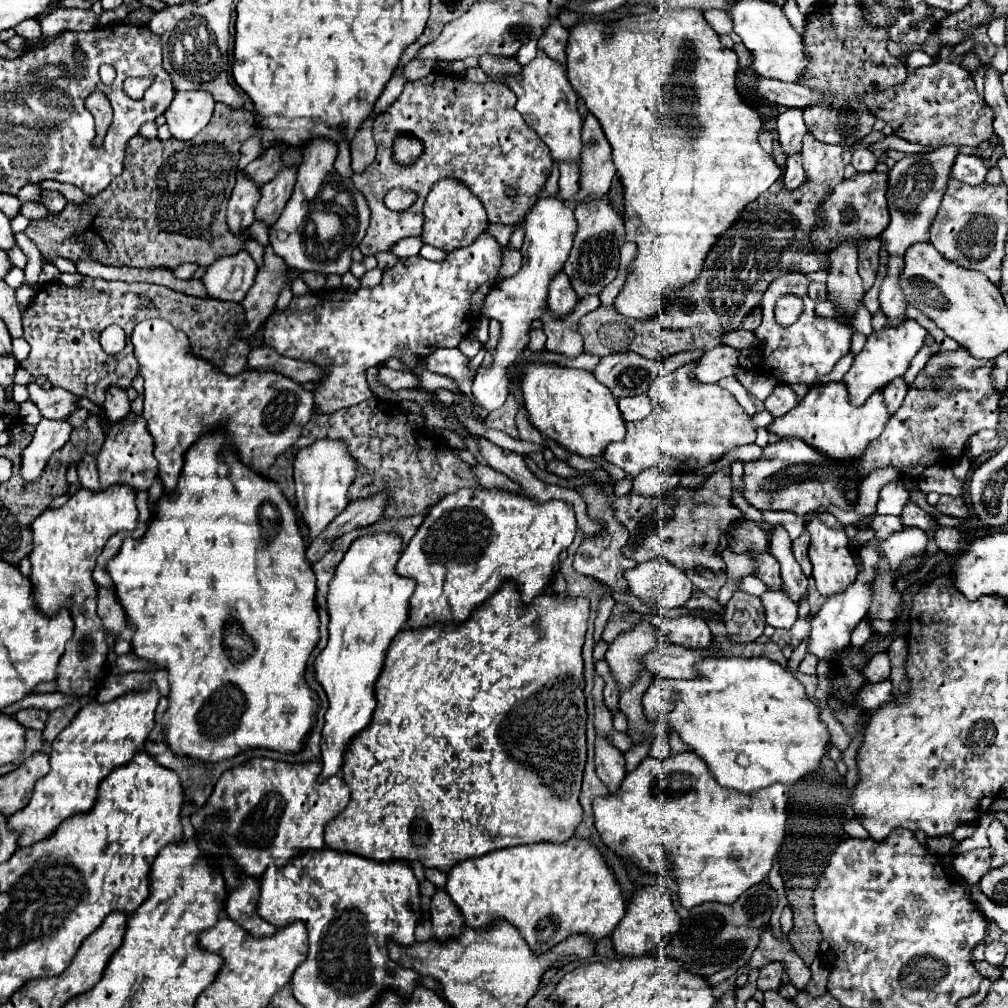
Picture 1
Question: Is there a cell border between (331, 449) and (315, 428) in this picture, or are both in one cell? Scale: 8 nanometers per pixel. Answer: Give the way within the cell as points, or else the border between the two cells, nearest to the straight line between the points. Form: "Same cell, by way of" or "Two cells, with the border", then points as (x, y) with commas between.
Two cells, with the border (298, 451), (317, 440), (343, 439), (349, 445), (349, 452), (357, 460)

